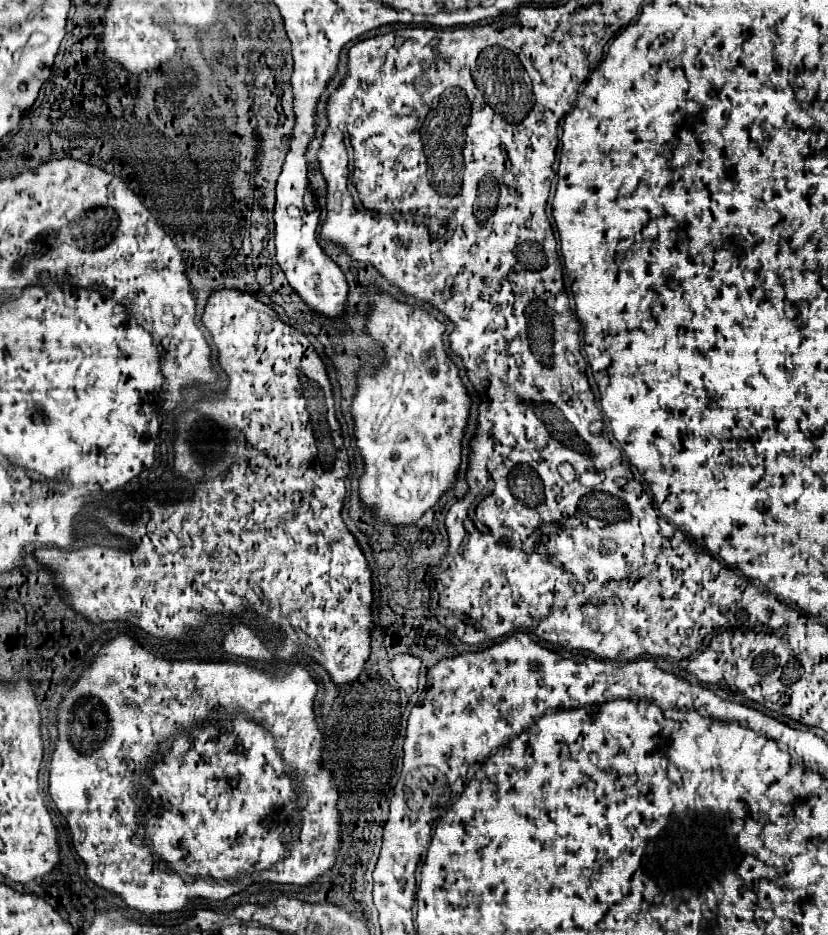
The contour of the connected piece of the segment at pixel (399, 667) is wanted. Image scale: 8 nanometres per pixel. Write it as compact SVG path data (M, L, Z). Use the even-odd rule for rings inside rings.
M399 654L391 660L391 670L393 670L393 678L397 680L397 684L411 696L417 690L417 676L419 676L419 668L421 668L421 660L409 654Z

